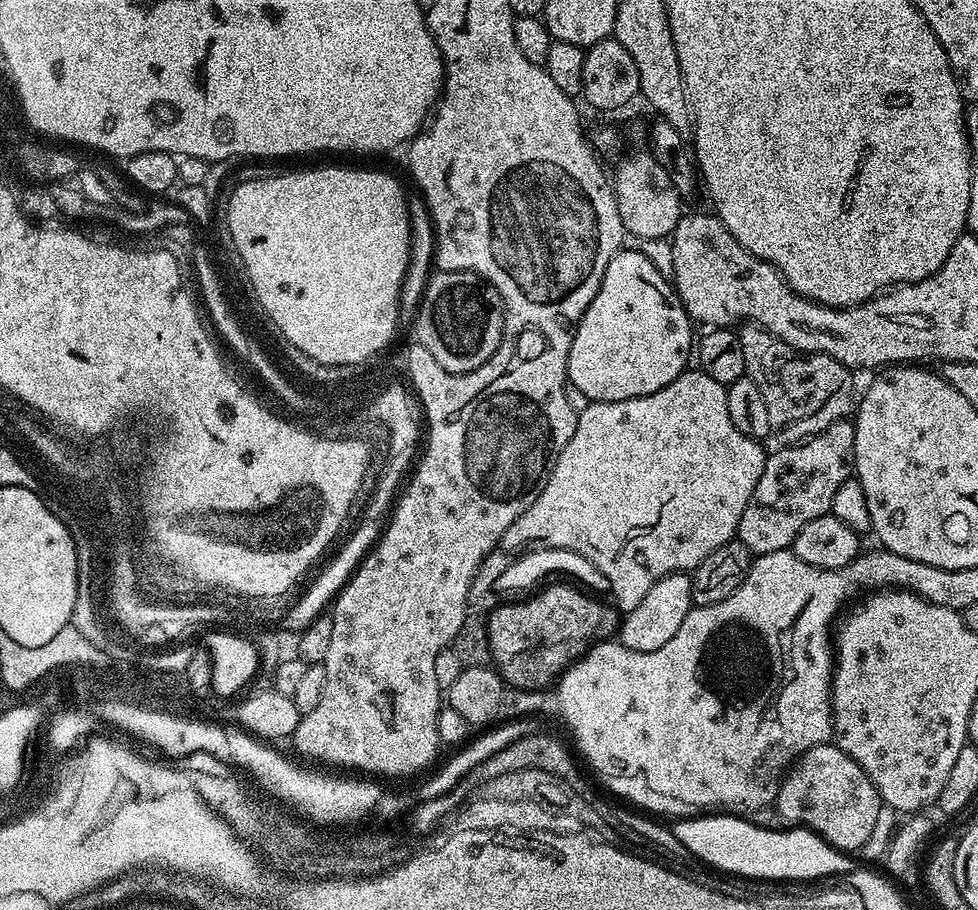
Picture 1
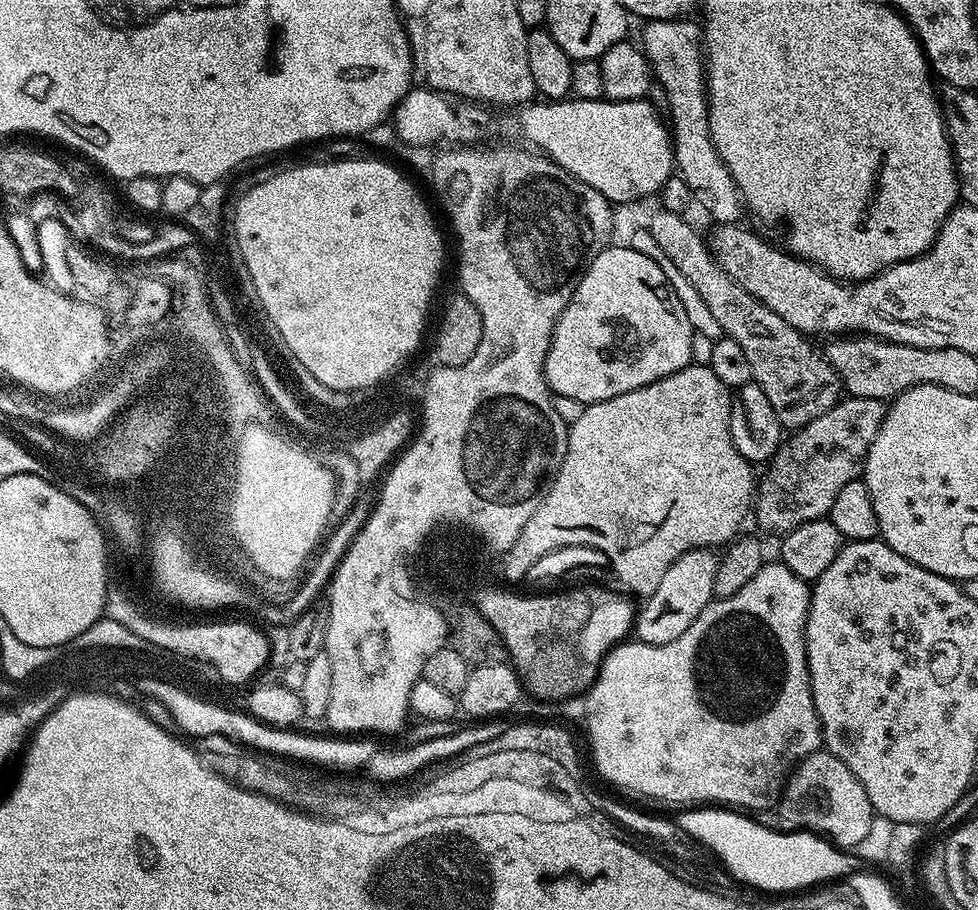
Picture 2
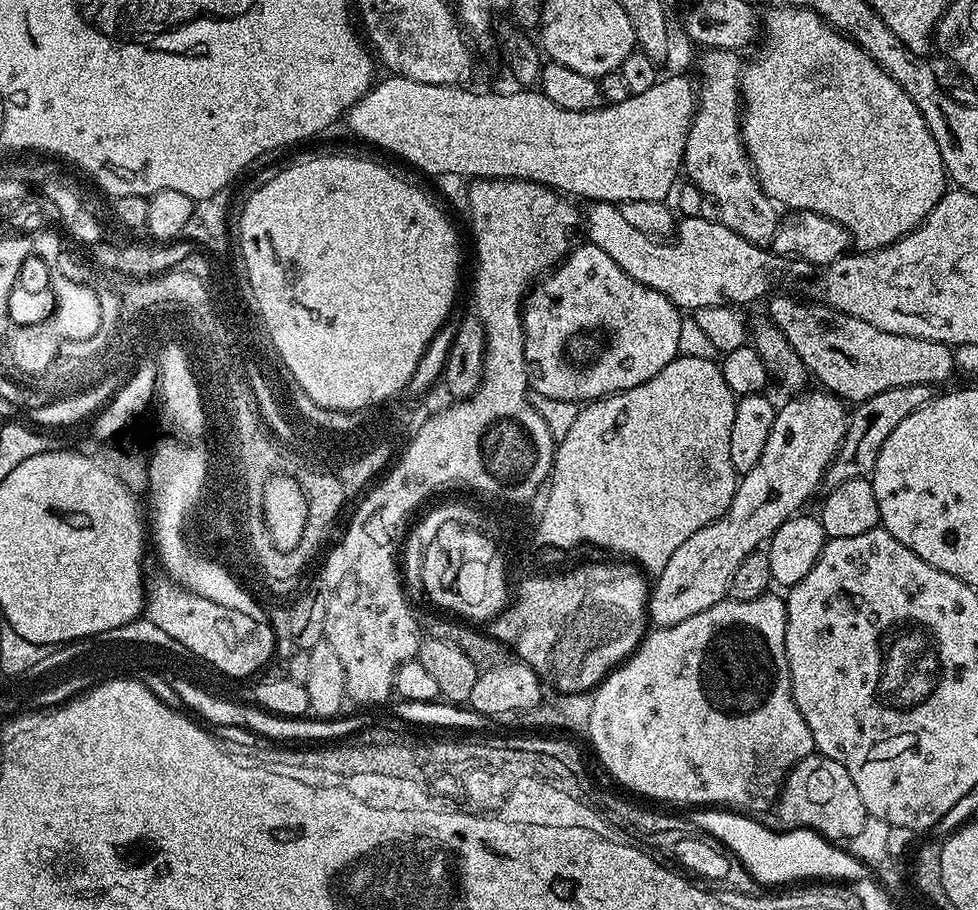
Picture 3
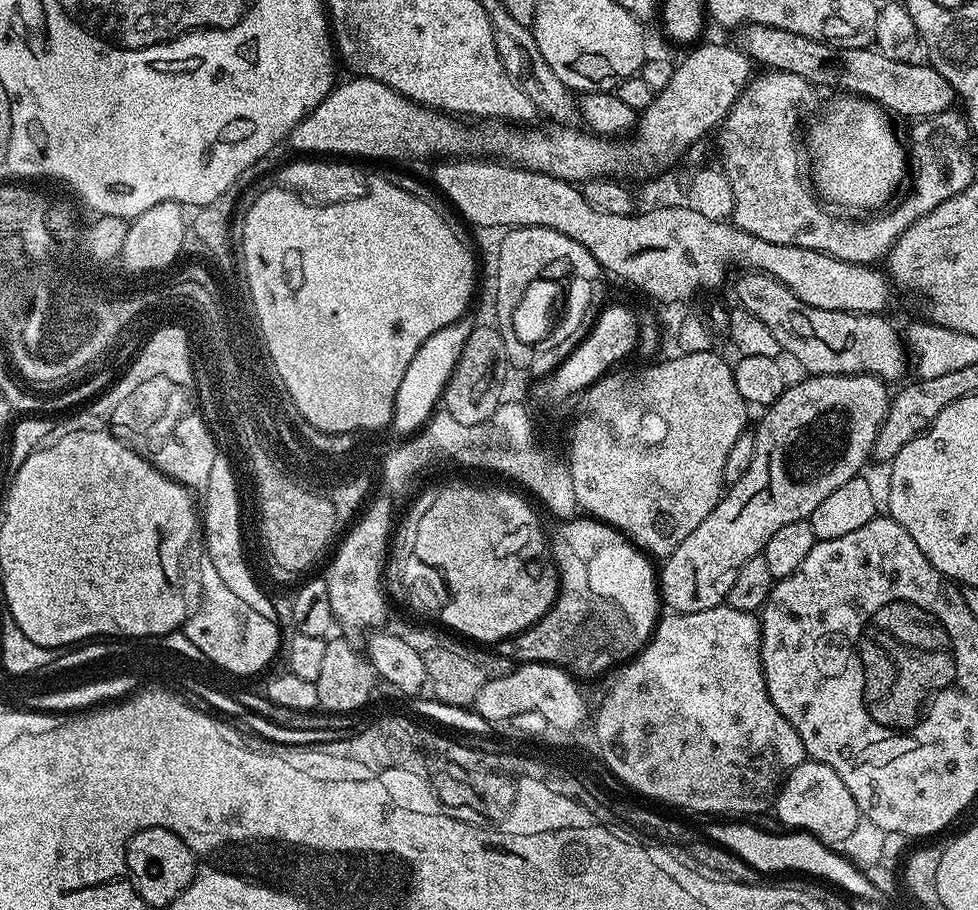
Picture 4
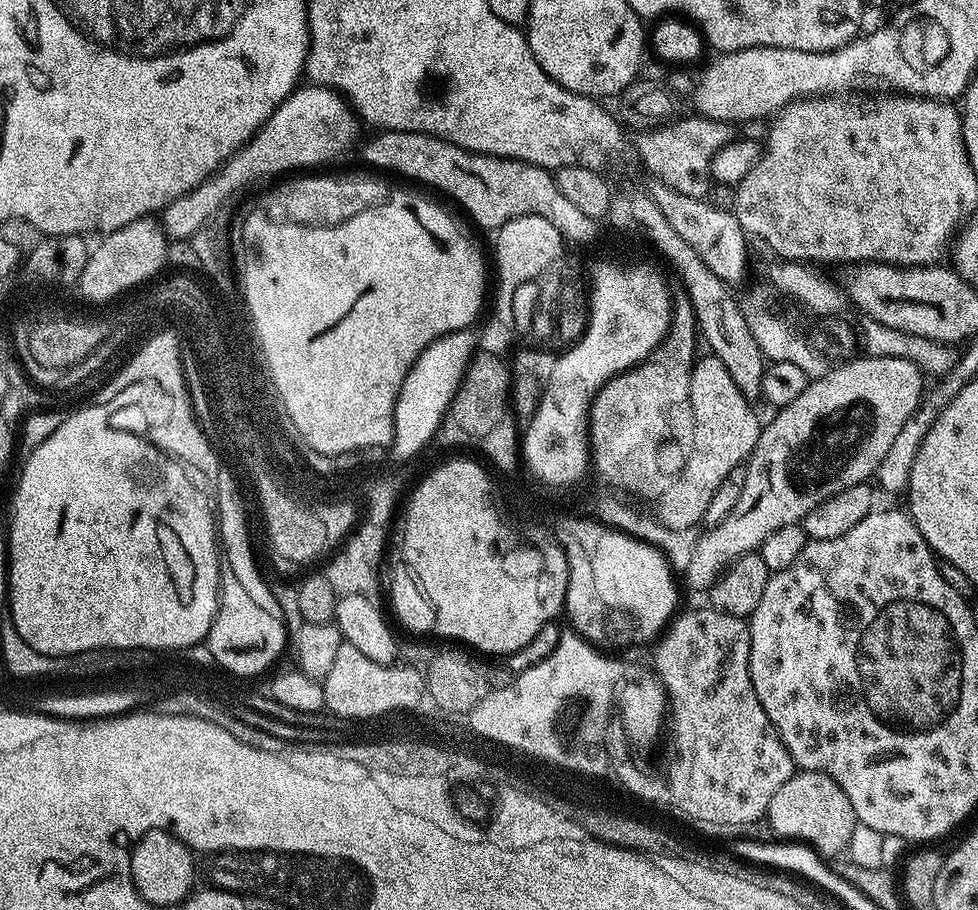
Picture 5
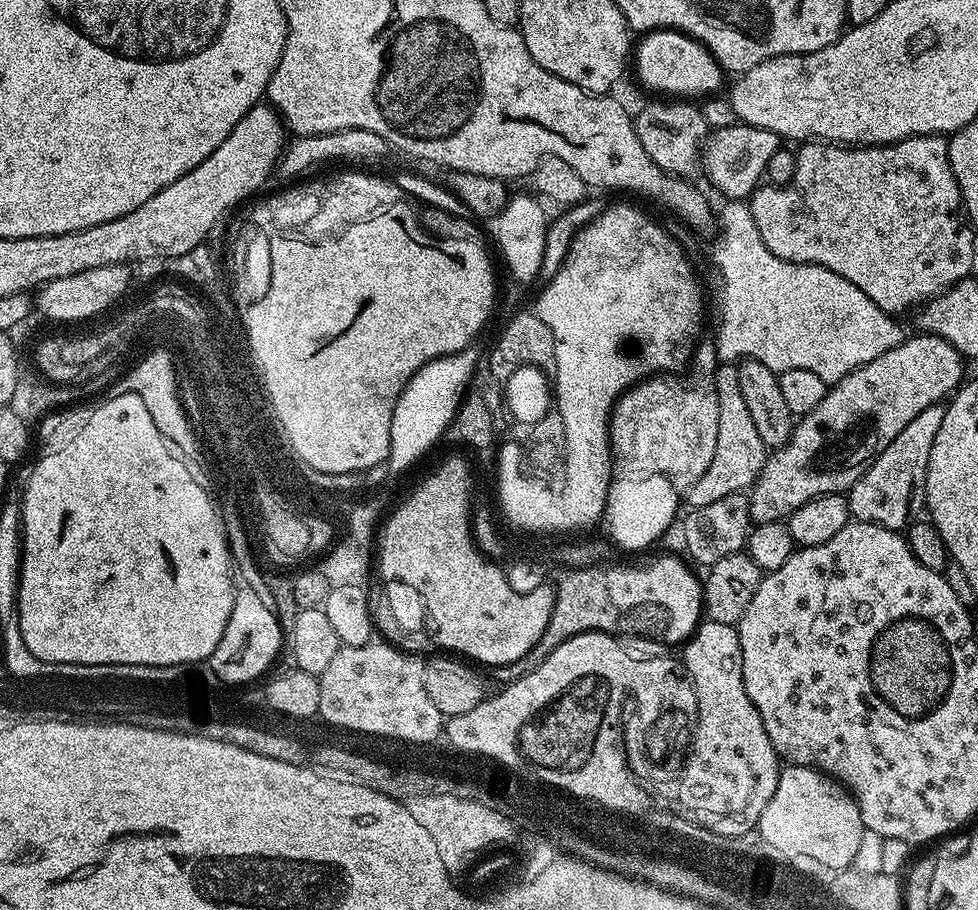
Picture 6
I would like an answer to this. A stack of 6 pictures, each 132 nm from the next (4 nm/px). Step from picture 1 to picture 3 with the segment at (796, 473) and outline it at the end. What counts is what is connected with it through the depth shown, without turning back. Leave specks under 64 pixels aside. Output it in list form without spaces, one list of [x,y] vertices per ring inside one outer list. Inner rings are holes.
[[[931,384],[894,386],[894,390],[882,390],[882,394],[874,394],[874,398],[859,401],[851,409],[844,441],[838,454],[832,459],[832,465],[828,467],[823,483],[828,488],[833,488],[850,478],[871,477],[874,466],[878,462],[878,454],[882,450],[882,442],[890,438],[894,426],[898,426],[898,422],[902,422],[906,414],[914,414],[914,410],[918,410],[924,404],[929,404],[933,395],[934,388]]]

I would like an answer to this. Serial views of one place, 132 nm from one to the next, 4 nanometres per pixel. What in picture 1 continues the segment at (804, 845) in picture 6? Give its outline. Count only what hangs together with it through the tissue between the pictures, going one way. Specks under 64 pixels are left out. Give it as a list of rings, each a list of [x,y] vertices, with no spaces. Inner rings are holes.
[[[832,742],[814,746],[793,763],[780,784],[780,792],[774,801],[774,806],[782,810],[782,814],[786,814],[786,818],[790,818],[793,825],[811,829],[826,843],[847,854],[855,853],[870,837],[881,805],[878,790],[870,782],[866,770],[862,770],[862,766],[858,766],[858,762],[850,758],[850,754],[846,754]]]

